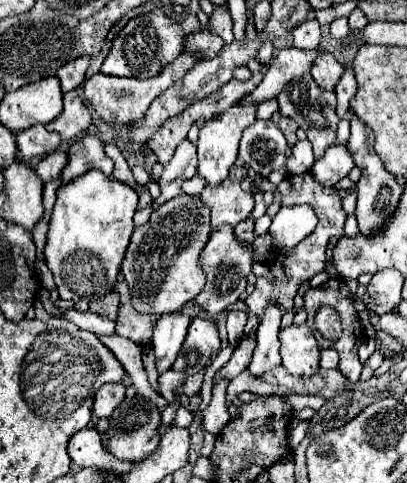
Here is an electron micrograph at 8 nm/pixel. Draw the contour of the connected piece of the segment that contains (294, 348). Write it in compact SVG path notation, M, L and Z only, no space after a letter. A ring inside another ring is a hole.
M290 326L286 330L280 330L280 354L282 354L282 366L302 378L310 378L320 368L320 348L316 344L316 338L312 330L302 326Z

